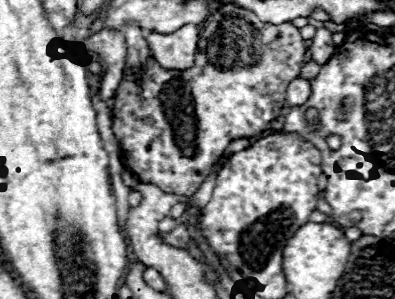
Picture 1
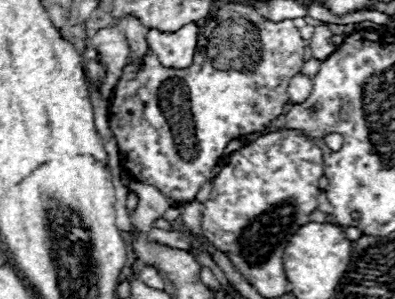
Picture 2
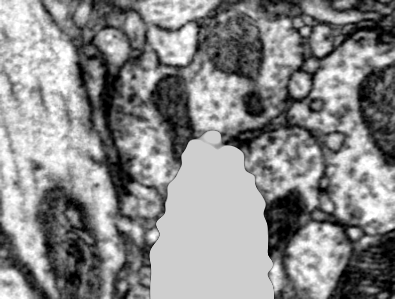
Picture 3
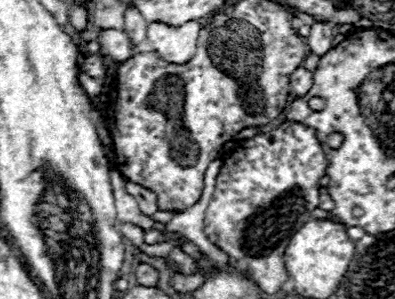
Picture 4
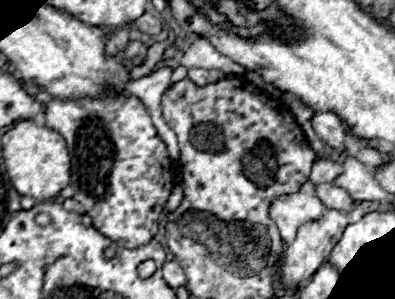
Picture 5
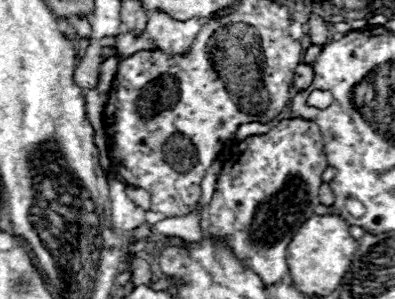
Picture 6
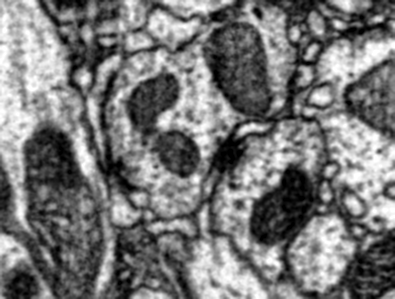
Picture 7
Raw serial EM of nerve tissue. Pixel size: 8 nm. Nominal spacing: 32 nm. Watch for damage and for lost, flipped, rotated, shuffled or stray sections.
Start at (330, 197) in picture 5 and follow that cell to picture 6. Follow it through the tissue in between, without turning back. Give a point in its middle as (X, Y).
(133, 13)

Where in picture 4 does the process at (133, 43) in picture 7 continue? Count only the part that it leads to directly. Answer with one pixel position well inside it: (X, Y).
(117, 45)

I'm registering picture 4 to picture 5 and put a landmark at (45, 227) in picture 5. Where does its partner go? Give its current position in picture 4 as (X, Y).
(360, 202)

